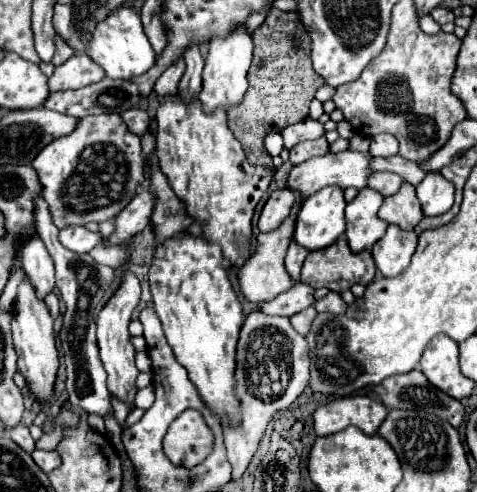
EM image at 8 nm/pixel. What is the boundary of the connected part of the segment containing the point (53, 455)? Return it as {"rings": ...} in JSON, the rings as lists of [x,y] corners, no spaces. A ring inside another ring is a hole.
{"rings":[[[35,450],[31,456],[37,462],[37,466],[45,472],[51,472],[57,466],[61,466],[61,456],[55,450]]]}

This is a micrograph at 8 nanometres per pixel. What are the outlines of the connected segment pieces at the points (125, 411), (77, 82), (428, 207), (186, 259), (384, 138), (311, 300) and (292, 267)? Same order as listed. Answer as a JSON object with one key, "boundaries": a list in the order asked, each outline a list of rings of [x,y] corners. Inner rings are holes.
{"boundaries":[[[[110,395],[111,405],[114,411],[115,418],[117,419],[119,425],[123,428],[125,419],[130,413],[129,406],[125,402],[117,400],[115,397]]],[[[79,54],[79,56],[69,58],[59,68],[55,68],[53,76],[49,78],[49,88],[51,88],[51,92],[67,90],[67,88],[77,90],[87,84],[99,82],[103,78],[105,78],[105,72],[101,72],[101,68],[97,68],[97,64],[93,64],[93,60],[89,60],[89,56]]],[[[429,172],[425,180],[417,186],[417,198],[421,202],[421,210],[427,218],[441,216],[453,206],[453,184],[445,180],[439,172]]],[[[181,232],[155,248],[149,270],[153,308],[163,324],[165,338],[173,348],[175,360],[187,368],[189,380],[197,388],[207,408],[221,422],[239,426],[239,400],[235,390],[235,350],[243,324],[241,302],[227,278],[227,266],[217,244]]],[[[377,134],[371,138],[371,154],[373,156],[381,156],[381,158],[389,158],[395,156],[399,150],[397,138],[393,138],[391,134]]],[[[297,282],[291,290],[279,294],[275,300],[269,300],[269,302],[263,302],[259,304],[261,310],[265,314],[271,314],[271,316],[293,316],[309,306],[315,304],[315,290],[309,288],[309,284],[303,284],[303,282]]],[[[291,244],[289,250],[287,250],[285,268],[287,268],[287,272],[289,272],[295,280],[299,280],[299,270],[301,270],[303,260],[305,260],[307,254],[309,254],[309,250],[307,250],[307,248],[301,248],[299,244]]]]}

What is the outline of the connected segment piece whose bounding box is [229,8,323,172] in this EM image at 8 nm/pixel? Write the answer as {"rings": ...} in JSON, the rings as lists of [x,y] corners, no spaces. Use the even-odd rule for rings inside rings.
{"rings":[[[273,8],[273,12],[269,12],[265,22],[255,30],[253,44],[255,44],[253,62],[251,62],[251,68],[247,74],[249,90],[247,90],[243,102],[237,108],[229,110],[229,128],[233,132],[233,136],[237,136],[237,140],[241,142],[243,152],[249,162],[253,162],[257,166],[265,166],[271,172],[275,172],[271,156],[267,154],[267,150],[263,146],[263,138],[271,132],[281,132],[287,126],[303,122],[309,116],[309,104],[315,98],[317,88],[323,86],[323,80],[311,66],[311,38],[309,38],[309,32],[299,22],[297,12],[281,12],[281,10]]]}

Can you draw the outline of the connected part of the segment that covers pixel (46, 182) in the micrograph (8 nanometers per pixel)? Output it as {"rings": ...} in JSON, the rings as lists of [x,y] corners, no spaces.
{"rings":[[[119,114],[87,116],[69,136],[57,138],[47,144],[33,160],[33,168],[39,174],[39,180],[43,184],[43,196],[49,204],[49,212],[57,228],[113,220],[125,206],[129,206],[129,202],[137,194],[137,188],[141,186],[141,138],[125,128],[125,122]]]}

